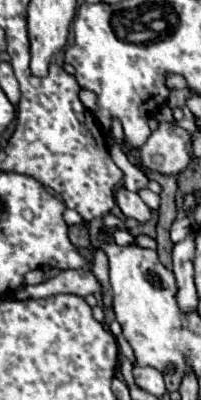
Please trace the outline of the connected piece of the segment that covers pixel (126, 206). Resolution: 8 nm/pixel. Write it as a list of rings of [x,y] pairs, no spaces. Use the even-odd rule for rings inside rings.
[[[117,188],[117,204],[127,218],[137,220],[139,224],[147,224],[151,220],[151,208],[139,198],[137,192]]]

